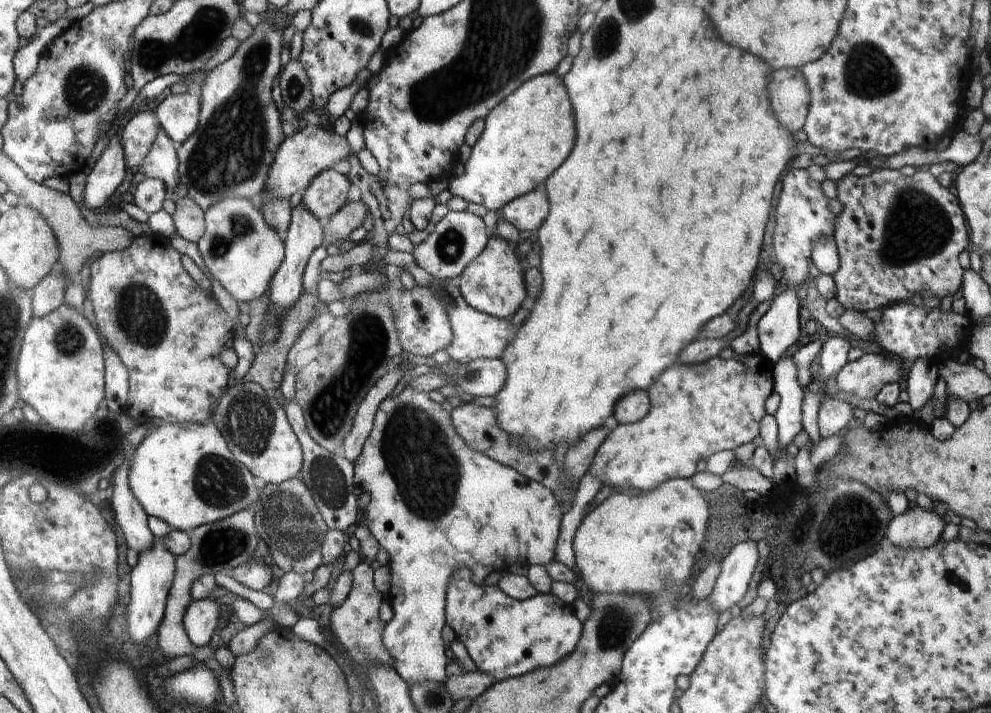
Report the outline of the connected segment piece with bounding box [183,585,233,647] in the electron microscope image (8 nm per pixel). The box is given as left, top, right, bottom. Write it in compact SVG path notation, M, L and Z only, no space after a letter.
M218 585L209 595L206 595L206 598L192 599L185 608L184 628L194 646L201 647L210 642L212 632L214 632L216 622L218 622L218 610L220 610L218 598L224 594L230 596L233 593Z

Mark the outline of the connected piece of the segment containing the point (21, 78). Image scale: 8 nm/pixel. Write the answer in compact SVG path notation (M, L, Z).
M66 17L59 18L56 22L50 23L42 28L38 35L32 37L28 44L17 50L16 58L13 60L13 69L17 75L18 86L34 74L42 49L56 36L62 33L74 21L69 21Z

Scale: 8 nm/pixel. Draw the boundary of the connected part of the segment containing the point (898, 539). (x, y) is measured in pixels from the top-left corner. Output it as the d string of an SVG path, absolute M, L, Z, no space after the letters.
M916 505L895 515L886 528L884 541L895 547L922 549L940 540L945 526L938 513Z

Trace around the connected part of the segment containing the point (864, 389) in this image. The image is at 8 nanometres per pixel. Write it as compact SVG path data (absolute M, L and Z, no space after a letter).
M863 354L855 361L847 361L836 376L842 392L859 398L875 398L877 392L888 383L898 383L902 378L900 359L888 354Z

